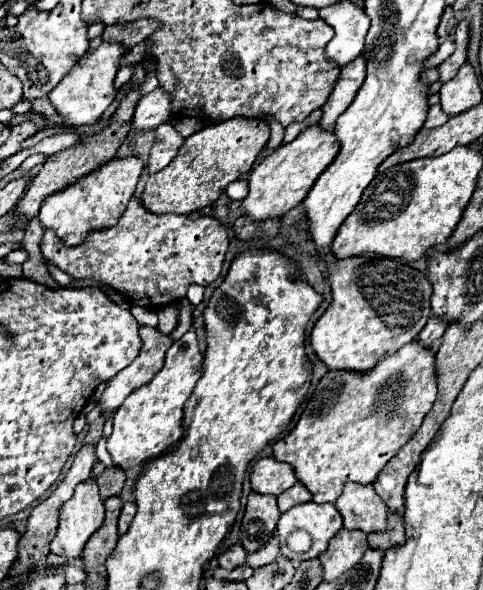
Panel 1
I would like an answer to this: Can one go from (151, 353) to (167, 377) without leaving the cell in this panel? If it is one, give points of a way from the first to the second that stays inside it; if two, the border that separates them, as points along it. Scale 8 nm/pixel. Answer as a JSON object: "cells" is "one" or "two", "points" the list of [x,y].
{"cells":"two","points":[[114,416],[122,407],[124,400],[134,390],[137,390],[144,384],[148,384],[162,369],[166,352],[173,342]]}

